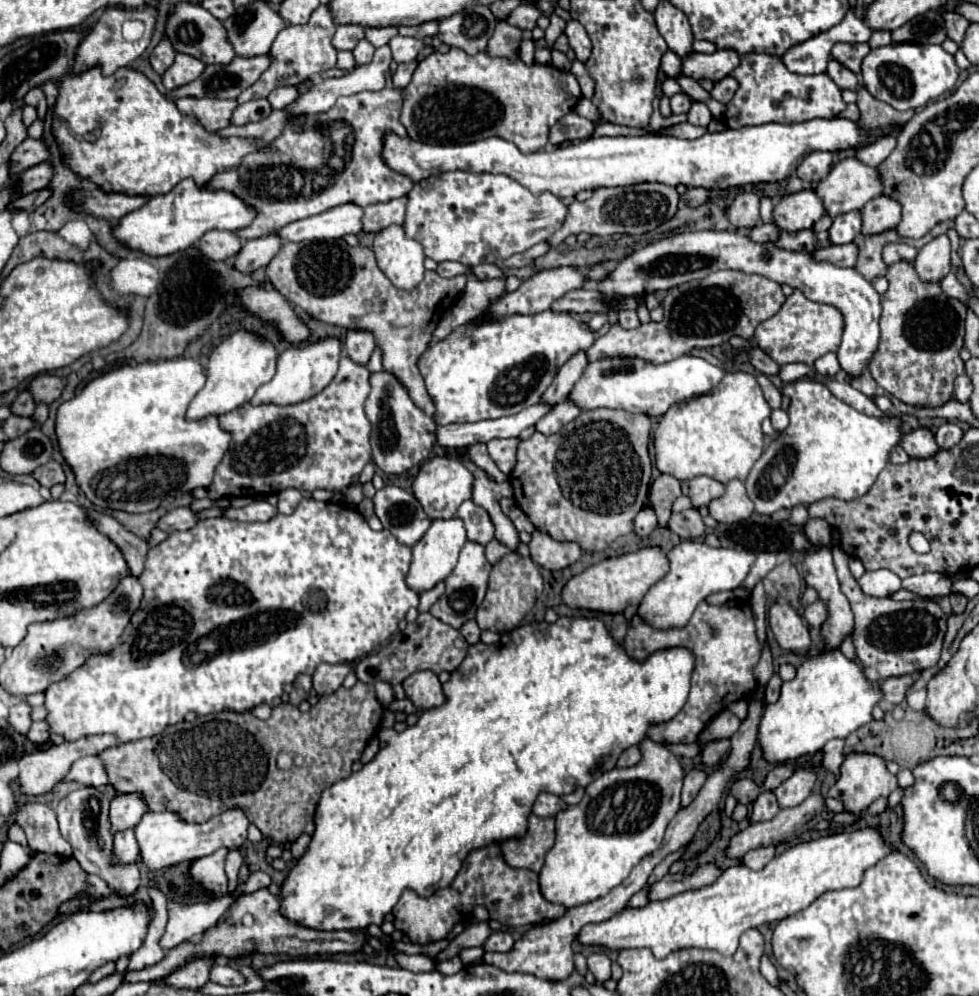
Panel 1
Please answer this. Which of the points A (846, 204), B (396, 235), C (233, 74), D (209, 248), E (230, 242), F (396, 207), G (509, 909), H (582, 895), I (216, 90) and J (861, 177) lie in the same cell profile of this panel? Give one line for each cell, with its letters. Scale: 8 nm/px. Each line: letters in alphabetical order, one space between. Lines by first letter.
A J
B
C I
D E
F
G
H

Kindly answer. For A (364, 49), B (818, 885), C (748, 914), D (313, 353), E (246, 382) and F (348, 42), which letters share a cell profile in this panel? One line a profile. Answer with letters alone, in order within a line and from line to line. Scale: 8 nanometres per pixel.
A
B C
D
E
F

